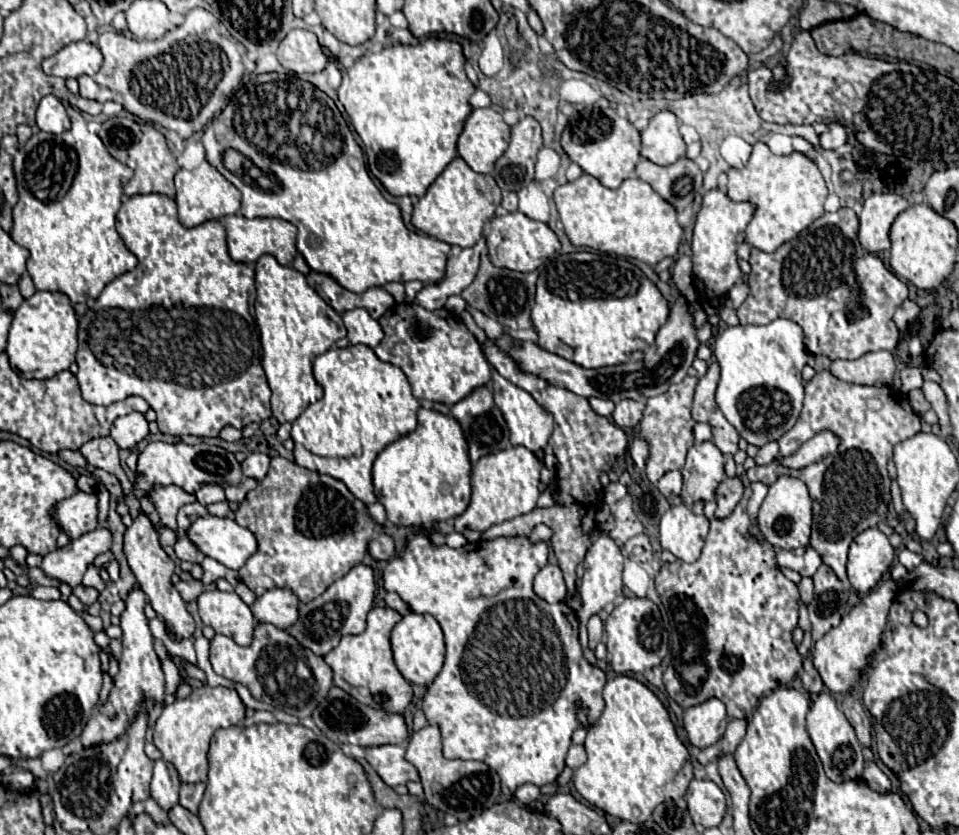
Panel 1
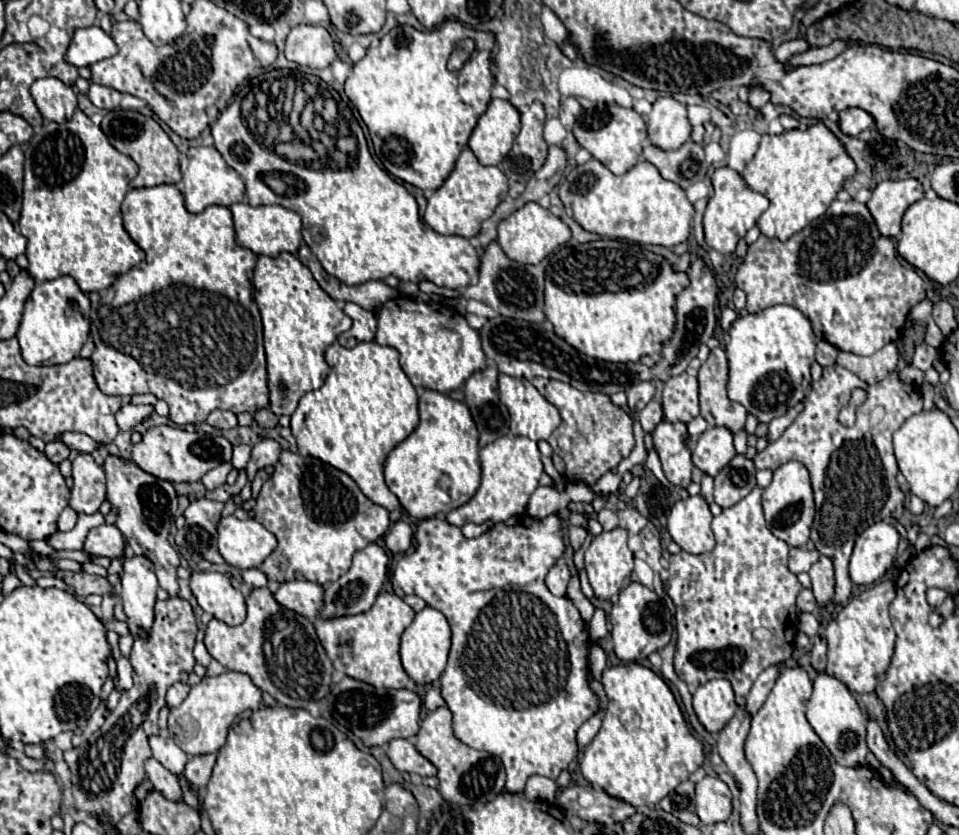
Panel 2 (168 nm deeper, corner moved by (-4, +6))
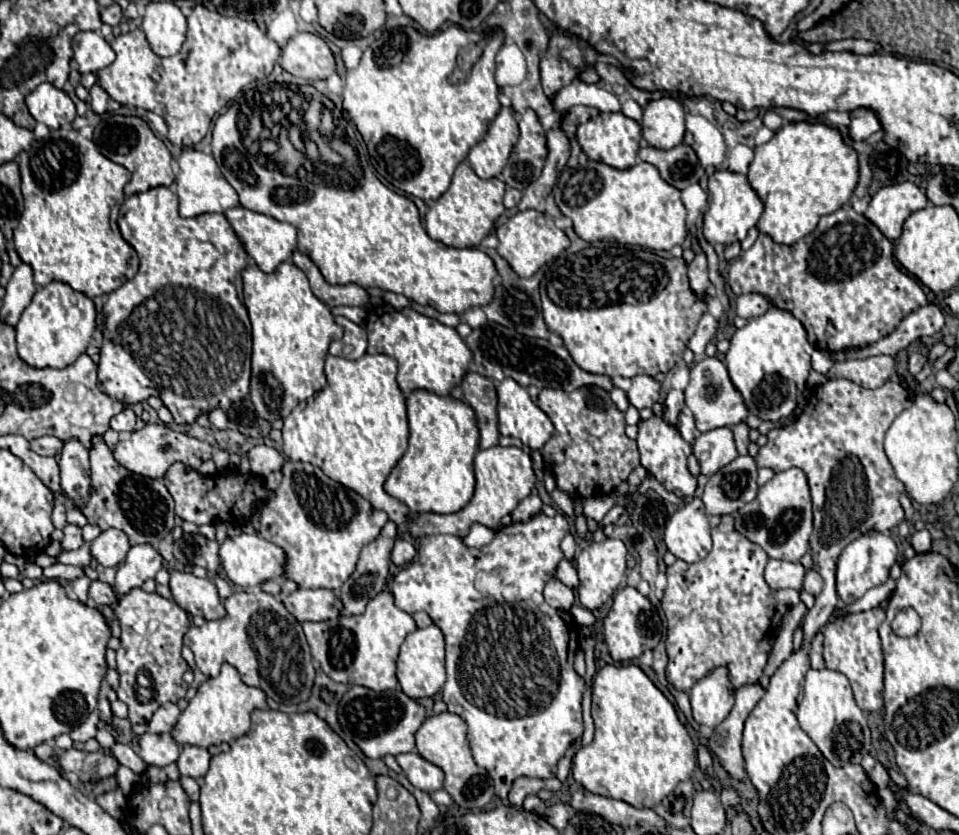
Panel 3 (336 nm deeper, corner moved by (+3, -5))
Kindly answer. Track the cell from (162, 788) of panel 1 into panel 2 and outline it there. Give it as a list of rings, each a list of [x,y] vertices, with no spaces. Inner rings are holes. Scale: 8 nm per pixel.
[[[149,736],[149,746],[151,746],[151,754],[153,758],[157,758],[169,772],[179,774],[185,770],[187,764],[187,754],[167,736]]]

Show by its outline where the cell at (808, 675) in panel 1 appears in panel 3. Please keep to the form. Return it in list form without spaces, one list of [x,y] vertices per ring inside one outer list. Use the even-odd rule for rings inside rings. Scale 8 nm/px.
[[[816,633],[812,647],[810,647],[810,665],[812,669],[824,669],[824,659],[822,659],[822,633]]]

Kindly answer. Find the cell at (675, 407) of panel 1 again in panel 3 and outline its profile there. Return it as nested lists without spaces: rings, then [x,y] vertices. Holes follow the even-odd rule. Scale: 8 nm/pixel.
[[[670,391],[664,401],[664,415],[662,419],[670,425],[678,425],[678,415],[684,411],[684,393],[682,391]]]

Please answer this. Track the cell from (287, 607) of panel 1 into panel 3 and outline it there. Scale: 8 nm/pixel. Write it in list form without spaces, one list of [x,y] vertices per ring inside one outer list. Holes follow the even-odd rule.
[[[296,589],[282,603],[300,623],[336,619],[340,611],[338,597],[328,589]]]

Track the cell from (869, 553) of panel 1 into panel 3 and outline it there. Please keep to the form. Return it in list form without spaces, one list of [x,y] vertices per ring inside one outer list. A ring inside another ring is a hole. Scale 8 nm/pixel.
[[[870,531],[862,537],[858,537],[856,541],[852,541],[840,555],[838,559],[838,567],[836,567],[836,589],[840,599],[848,605],[856,599],[860,599],[868,589],[884,583],[888,579],[890,567],[896,563],[896,543],[892,541],[892,537],[882,535],[878,531]]]

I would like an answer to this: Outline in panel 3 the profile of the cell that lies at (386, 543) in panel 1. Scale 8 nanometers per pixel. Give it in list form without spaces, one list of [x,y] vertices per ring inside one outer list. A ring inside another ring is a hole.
[[[396,539],[394,549],[392,549],[392,563],[394,565],[398,565],[398,567],[406,565],[406,563],[410,563],[414,559],[414,555],[416,555],[416,549],[414,549],[414,545],[410,541]]]

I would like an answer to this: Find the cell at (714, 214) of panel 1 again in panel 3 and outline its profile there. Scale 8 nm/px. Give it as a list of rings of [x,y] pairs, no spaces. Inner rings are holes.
[[[716,171],[708,177],[708,193],[710,193],[710,207],[704,213],[704,237],[708,243],[716,245],[732,245],[738,239],[744,239],[748,229],[754,227],[762,215],[762,201],[750,187],[748,179],[740,173],[732,171]]]

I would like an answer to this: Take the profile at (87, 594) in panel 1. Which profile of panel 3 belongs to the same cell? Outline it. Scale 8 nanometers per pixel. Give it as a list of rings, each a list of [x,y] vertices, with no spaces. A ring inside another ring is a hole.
[[[92,581],[90,583],[90,589],[88,589],[88,597],[98,603],[98,605],[110,605],[116,601],[116,595],[112,591],[110,585],[102,583],[102,581]]]

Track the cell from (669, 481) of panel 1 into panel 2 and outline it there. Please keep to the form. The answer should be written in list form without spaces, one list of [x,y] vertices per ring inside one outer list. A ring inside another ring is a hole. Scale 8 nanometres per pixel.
[[[661,420],[653,430],[655,450],[661,458],[665,476],[681,488],[691,484],[691,450],[687,446],[687,426],[683,422],[667,422]]]

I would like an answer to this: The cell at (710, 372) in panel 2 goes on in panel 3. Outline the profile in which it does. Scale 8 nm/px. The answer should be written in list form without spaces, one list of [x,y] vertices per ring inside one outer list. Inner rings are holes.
[[[716,357],[702,359],[700,363],[696,363],[692,367],[690,385],[686,387],[684,393],[686,393],[686,407],[692,411],[692,415],[696,419],[696,429],[702,433],[718,429],[718,427],[732,427],[732,425],[746,421],[748,411],[744,407],[744,401],[742,401],[740,393],[734,389],[732,381],[728,377],[726,365]]]

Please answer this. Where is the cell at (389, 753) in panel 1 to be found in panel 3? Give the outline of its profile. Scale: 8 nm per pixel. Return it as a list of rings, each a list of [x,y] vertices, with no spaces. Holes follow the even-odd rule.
[[[400,753],[396,757],[396,761],[402,767],[402,771],[408,777],[408,781],[416,789],[422,789],[426,793],[442,789],[442,779],[444,779],[442,769],[438,769],[436,765],[432,765],[426,759],[422,759],[418,753]]]

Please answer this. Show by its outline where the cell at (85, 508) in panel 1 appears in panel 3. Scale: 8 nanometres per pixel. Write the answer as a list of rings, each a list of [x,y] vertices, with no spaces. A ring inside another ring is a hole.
[[[70,439],[64,443],[60,451],[60,485],[66,497],[70,499],[70,505],[74,509],[82,509],[82,503],[90,499],[90,461],[88,461],[88,449],[76,441]]]

